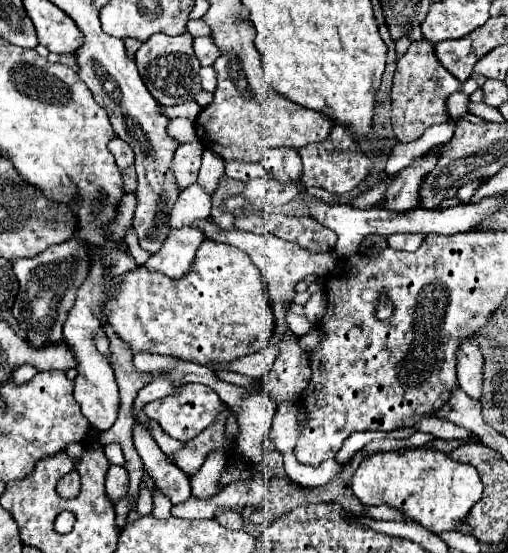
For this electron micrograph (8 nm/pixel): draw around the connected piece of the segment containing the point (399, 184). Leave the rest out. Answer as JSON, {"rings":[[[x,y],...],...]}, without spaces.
{"rings":[[[438,148],[428,150],[424,156],[416,158],[412,166],[394,174],[396,178],[394,178],[394,184],[390,184],[386,202],[382,204],[384,208],[396,210],[396,212],[406,212],[406,210],[412,210],[418,206],[418,186],[420,186],[422,178],[436,166],[436,152],[438,152]]]}

